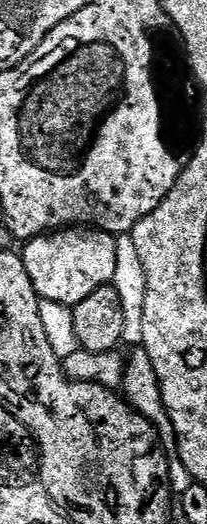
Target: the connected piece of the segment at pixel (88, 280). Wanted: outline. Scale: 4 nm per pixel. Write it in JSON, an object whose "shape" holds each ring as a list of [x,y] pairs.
{"shape":[[[68,227],[39,235],[26,243],[21,257],[42,301],[74,307],[90,292],[110,285],[116,274],[116,237],[95,227]]]}

